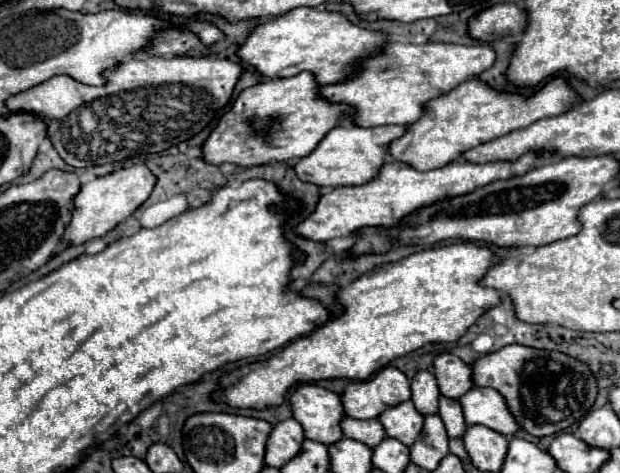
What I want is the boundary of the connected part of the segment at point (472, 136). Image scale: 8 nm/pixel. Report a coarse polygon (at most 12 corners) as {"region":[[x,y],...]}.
{"region":[[563,77],[531,95],[481,79],[429,101],[389,145],[419,171],[581,97]]}

